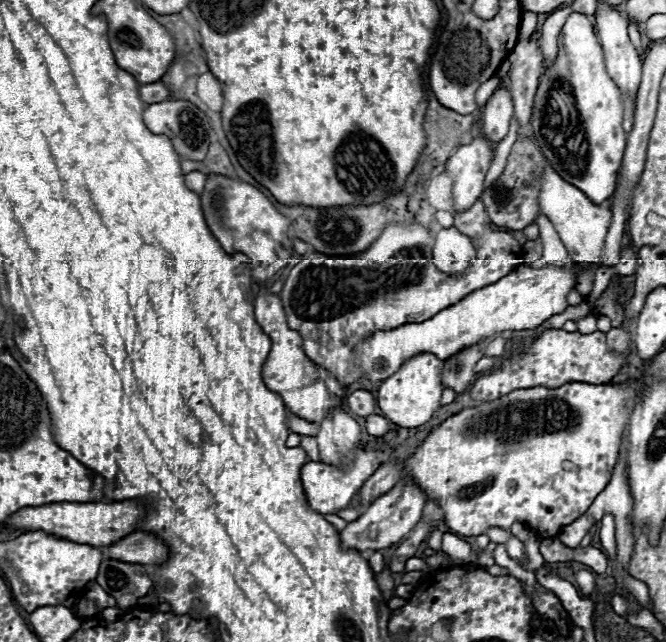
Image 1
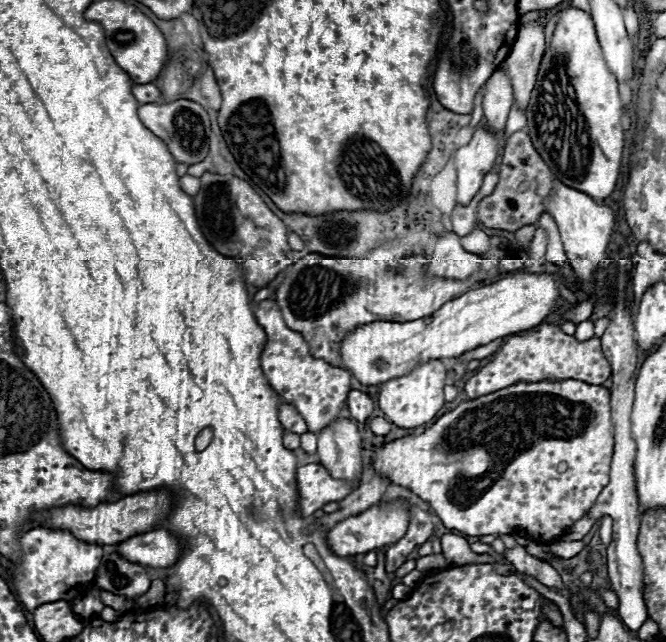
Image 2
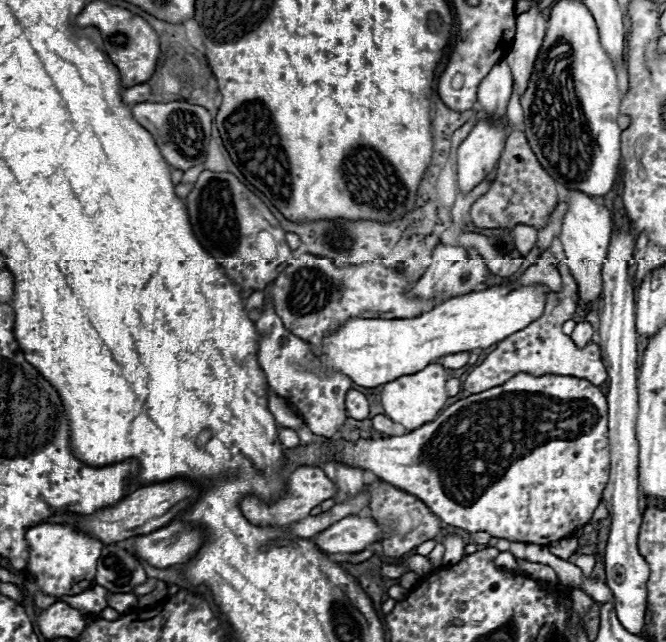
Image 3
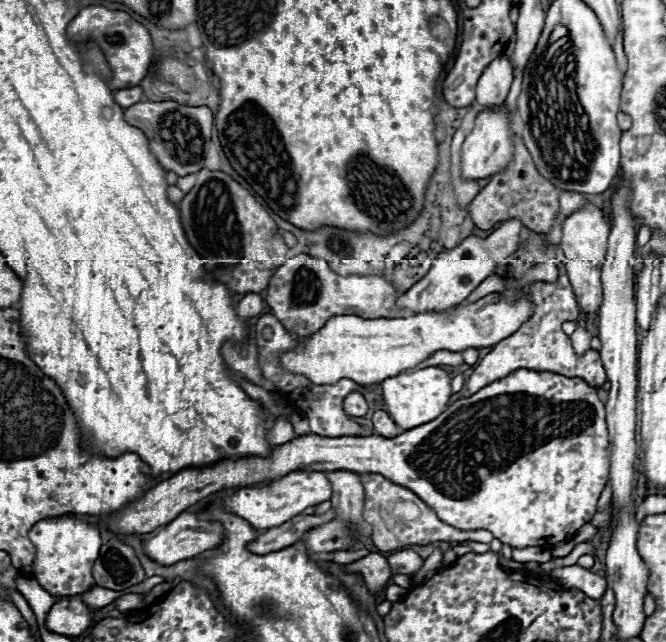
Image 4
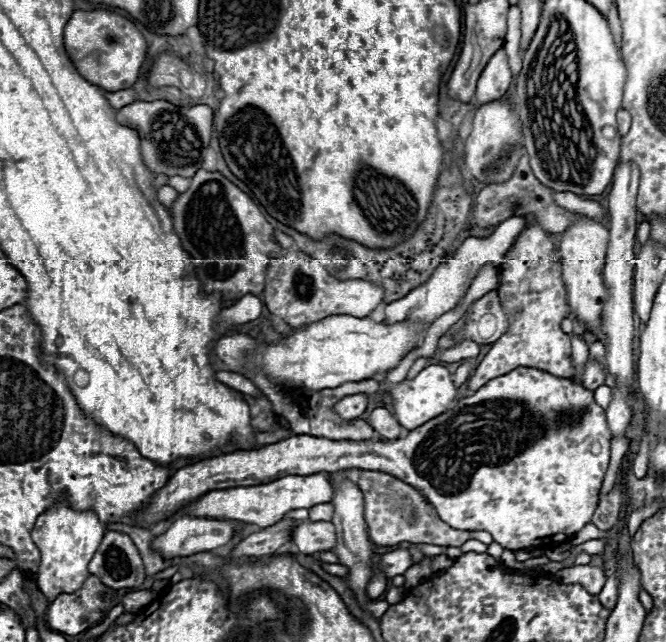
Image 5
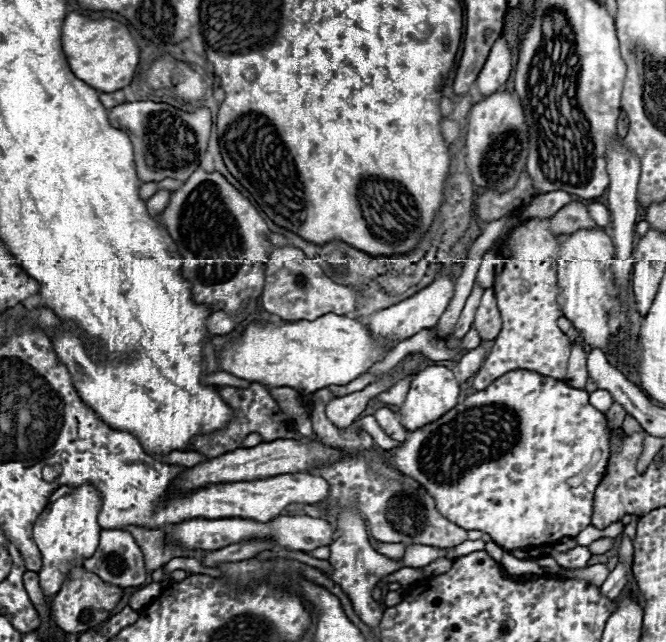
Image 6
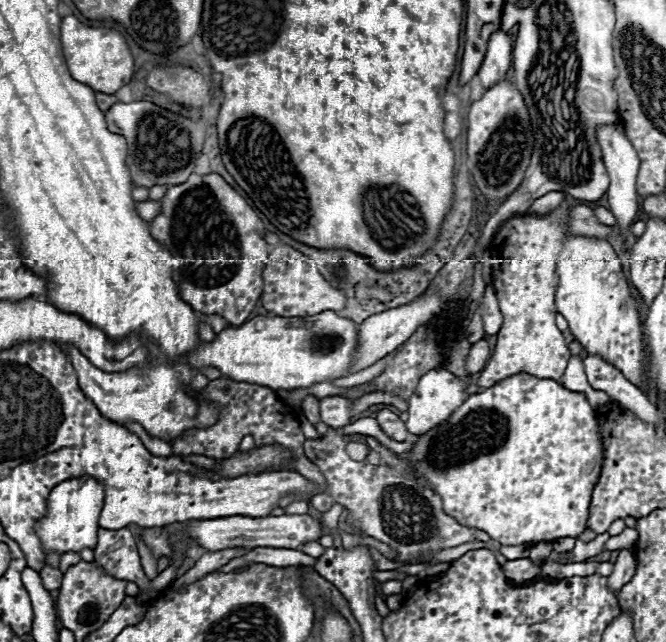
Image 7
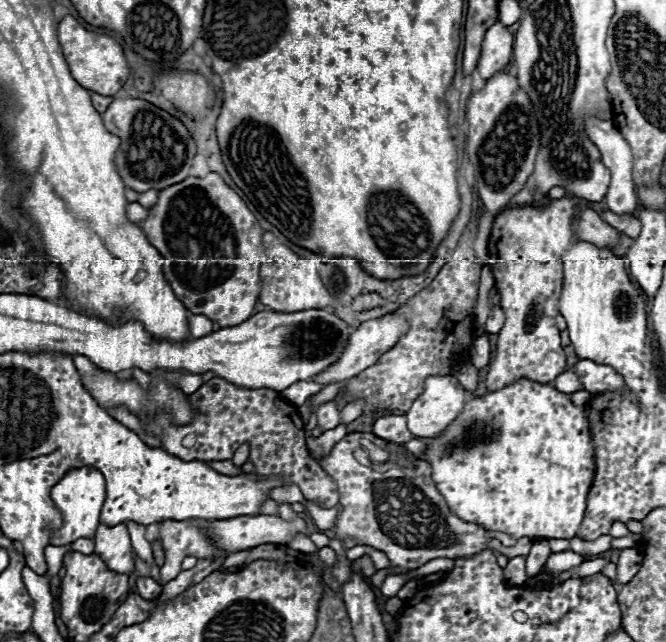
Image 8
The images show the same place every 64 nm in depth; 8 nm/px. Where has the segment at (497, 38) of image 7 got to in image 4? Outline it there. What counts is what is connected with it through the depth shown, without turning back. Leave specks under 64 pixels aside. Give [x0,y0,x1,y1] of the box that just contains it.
[476,54,512,106]

